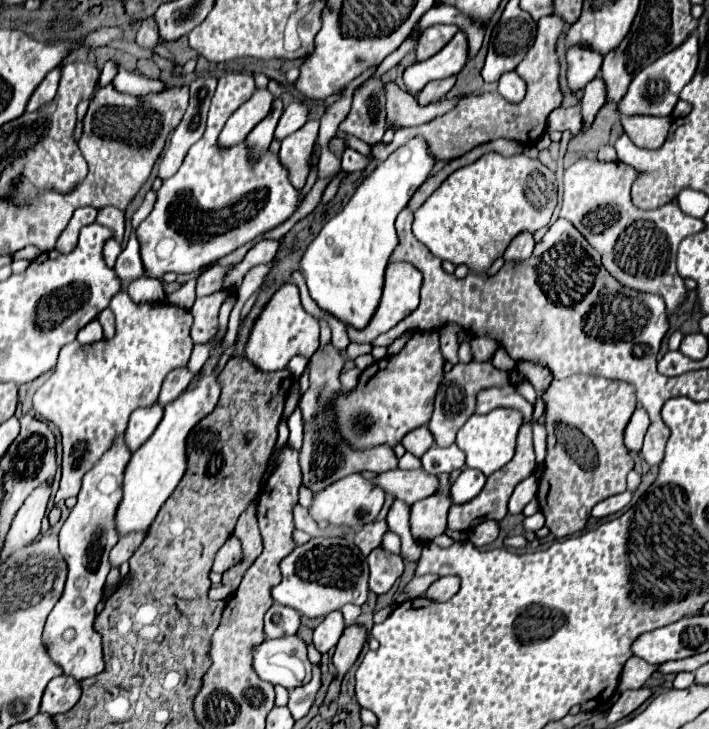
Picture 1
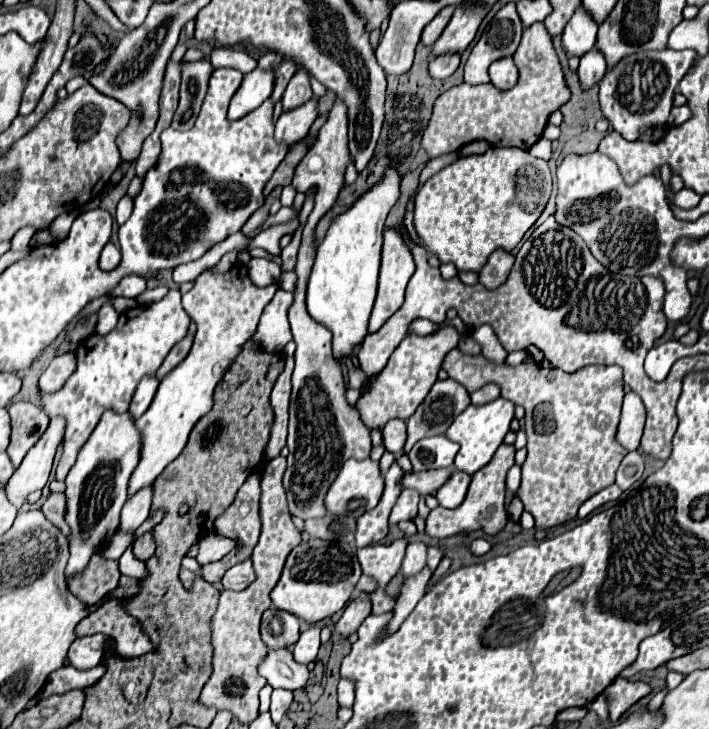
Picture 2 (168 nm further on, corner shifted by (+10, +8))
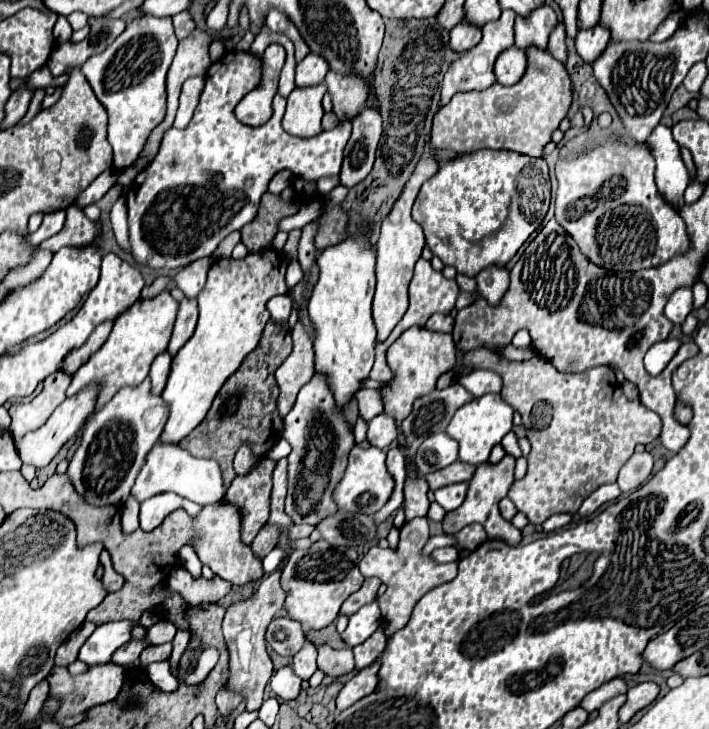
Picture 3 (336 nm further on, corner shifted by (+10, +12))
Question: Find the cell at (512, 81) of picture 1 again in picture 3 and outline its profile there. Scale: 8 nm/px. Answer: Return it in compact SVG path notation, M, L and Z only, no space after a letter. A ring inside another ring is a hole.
M513 46L505 52L501 52L495 62L497 82L503 86L513 86L515 82L521 80L525 66L527 66L527 58L525 58L525 52L521 52L519 48Z

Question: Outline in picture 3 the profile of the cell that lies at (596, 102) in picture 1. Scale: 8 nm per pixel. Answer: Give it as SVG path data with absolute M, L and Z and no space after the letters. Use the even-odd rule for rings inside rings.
M599 24L591 30L579 30L579 34L575 38L577 54L589 64L593 60L597 60L597 56L601 56L601 52L605 52L607 44L609 44L609 30Z

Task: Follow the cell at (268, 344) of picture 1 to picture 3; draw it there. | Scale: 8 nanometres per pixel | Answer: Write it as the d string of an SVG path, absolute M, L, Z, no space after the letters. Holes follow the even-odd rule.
M273 296L273 300L269 300L269 314L271 320L277 320L279 324L287 324L289 316L291 316L291 306L293 302L289 300L289 296Z

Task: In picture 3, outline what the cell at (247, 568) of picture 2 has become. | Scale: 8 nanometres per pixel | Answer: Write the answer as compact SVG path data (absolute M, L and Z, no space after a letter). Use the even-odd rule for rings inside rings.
M269 526L269 528L261 528L261 532L255 536L255 540L251 542L251 550L253 554L263 560L277 544L277 538L279 538L279 530Z

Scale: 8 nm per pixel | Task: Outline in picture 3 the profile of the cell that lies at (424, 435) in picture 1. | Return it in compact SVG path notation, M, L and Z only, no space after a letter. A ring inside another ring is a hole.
M377 414L373 420L369 420L369 430L367 430L367 440L381 448L387 450L399 436L397 422L395 418L389 418L387 414Z

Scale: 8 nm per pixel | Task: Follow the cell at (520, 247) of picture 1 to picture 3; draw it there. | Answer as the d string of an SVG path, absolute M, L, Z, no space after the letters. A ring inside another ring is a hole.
M489 266L481 270L477 276L477 290L483 298L487 298L489 304L499 304L501 296L505 294L509 286L509 270L505 266Z

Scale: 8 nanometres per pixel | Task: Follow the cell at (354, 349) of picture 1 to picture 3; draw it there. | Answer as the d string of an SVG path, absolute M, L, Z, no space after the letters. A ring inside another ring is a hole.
M433 314L427 320L427 330L437 330L437 332L451 332L453 330L453 318L449 314Z

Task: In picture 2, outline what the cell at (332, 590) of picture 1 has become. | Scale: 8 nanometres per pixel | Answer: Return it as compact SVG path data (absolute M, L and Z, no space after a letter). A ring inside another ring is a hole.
M311 538L309 542L303 542L297 548L293 548L293 552L289 554L281 580L271 592L271 600L277 610L291 612L307 624L317 624L319 620L331 618L351 600L359 578L361 566L351 546L337 546L333 542Z

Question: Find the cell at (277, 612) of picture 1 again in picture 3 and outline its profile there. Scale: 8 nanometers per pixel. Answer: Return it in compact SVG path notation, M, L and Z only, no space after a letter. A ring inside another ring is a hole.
M273 618L265 632L267 644L281 656L295 656L305 644L301 622L291 618Z

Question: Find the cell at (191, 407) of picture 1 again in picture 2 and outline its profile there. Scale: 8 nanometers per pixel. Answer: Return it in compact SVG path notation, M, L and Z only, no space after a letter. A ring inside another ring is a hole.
M237 262L225 274L213 274L209 270L203 272L195 280L195 286L183 294L183 308L197 324L195 340L187 358L177 364L165 380L161 380L149 410L137 420L143 448L141 462L129 482L129 496L145 484L155 482L165 466L181 454L193 426L211 410L215 386L225 376L243 344L257 332L259 316L277 290L277 284L269 284L265 288L255 286L249 278L247 266Z

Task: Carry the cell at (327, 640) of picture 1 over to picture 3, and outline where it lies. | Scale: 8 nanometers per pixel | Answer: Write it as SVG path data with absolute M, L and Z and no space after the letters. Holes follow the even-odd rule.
M307 640L305 646L301 648L301 652L297 652L297 656L293 656L293 670L295 670L295 674L301 676L303 680L309 680L311 674L317 670L315 658L317 658L317 646Z

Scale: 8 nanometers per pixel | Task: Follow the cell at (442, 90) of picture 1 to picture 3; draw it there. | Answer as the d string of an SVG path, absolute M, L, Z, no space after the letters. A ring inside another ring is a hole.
M461 22L457 24L451 32L449 32L449 46L453 48L453 52L461 54L467 52L469 48L473 48L477 42L481 40L481 28Z

